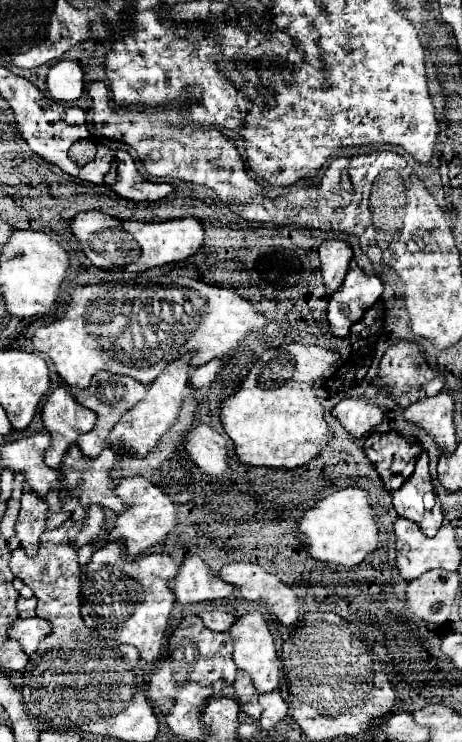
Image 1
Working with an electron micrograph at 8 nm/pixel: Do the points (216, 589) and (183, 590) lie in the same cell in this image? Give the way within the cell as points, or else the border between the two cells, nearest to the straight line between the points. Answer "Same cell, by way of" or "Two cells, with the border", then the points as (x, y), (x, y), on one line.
Same cell, by way of (199, 595)

